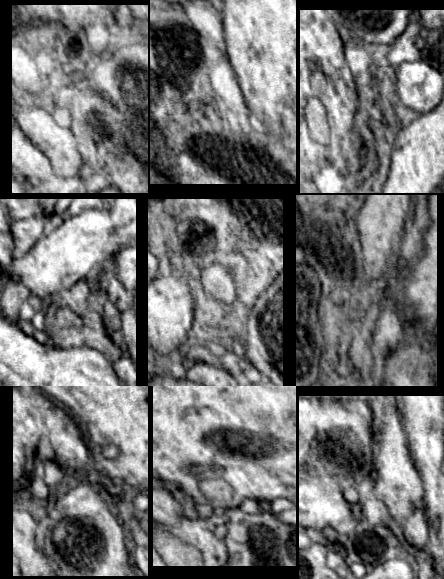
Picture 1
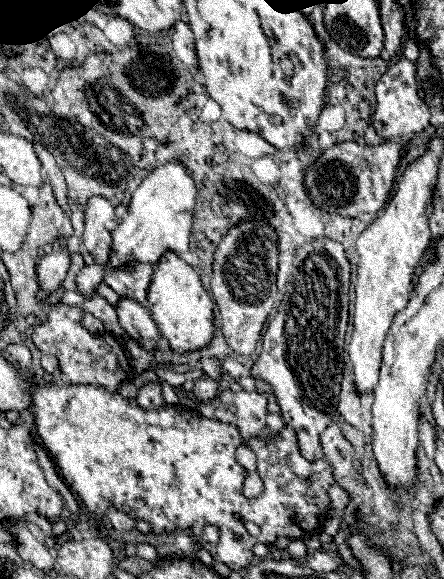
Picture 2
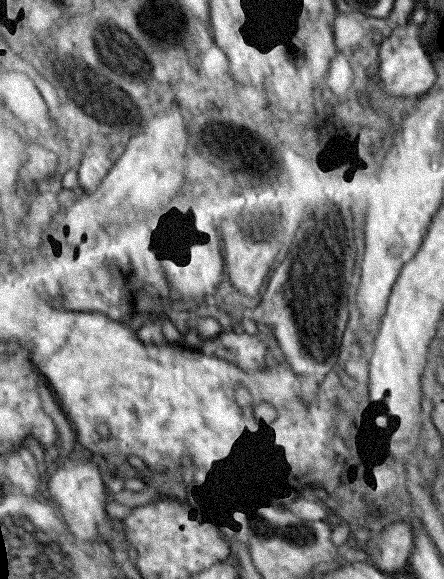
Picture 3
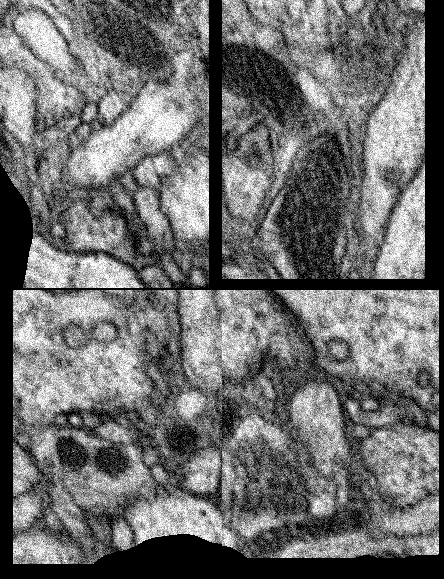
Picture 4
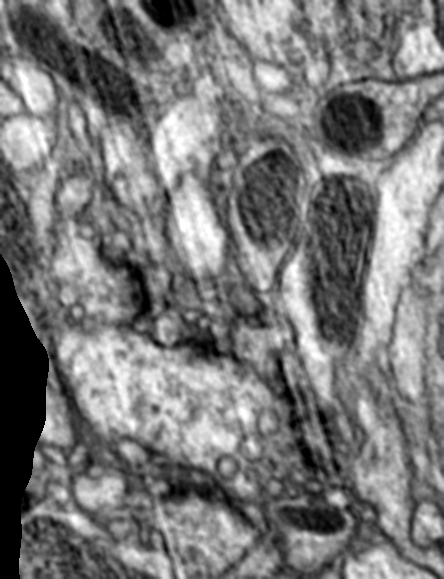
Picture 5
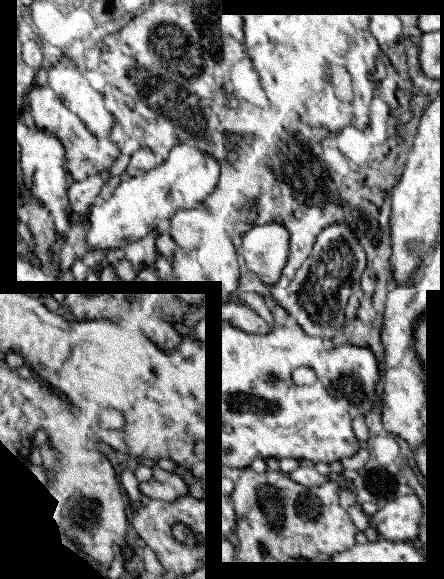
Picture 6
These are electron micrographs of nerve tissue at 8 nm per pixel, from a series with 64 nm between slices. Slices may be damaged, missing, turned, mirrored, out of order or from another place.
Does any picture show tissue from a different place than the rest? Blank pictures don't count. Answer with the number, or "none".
none

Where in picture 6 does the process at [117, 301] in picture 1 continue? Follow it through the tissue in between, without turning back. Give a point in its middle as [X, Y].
[165, 245]

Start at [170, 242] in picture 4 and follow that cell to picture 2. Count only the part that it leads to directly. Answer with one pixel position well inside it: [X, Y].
[138, 322]

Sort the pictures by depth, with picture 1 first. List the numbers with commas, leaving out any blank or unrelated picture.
1, 6, 4, 3, 2, 5

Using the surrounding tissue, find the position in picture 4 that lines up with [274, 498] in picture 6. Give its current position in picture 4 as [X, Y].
[75, 455]

